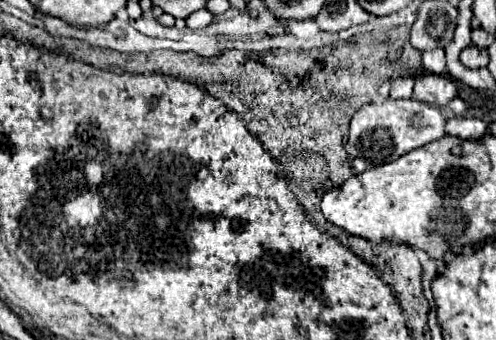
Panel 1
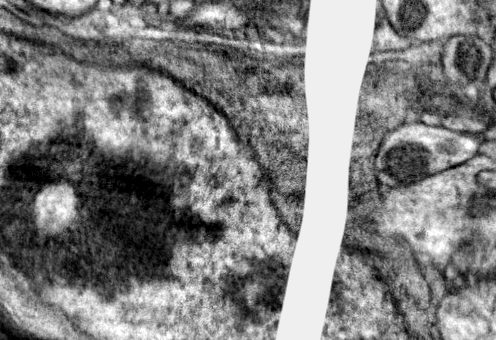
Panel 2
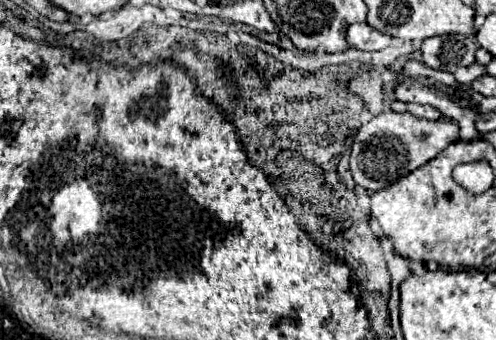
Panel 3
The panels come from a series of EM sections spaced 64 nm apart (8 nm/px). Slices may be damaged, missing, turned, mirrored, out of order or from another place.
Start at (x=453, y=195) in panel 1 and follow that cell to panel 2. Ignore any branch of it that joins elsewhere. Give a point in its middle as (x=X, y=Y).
(x=452, y=214)

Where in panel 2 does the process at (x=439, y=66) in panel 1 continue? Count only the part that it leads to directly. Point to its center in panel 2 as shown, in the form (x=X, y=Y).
(x=475, y=91)

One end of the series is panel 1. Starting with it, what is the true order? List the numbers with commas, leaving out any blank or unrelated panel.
1, 2, 3

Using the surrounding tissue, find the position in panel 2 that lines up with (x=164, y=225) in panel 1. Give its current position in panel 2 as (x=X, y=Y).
(x=141, y=228)

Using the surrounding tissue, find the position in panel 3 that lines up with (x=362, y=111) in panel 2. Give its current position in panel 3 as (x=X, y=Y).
(x=334, y=109)

